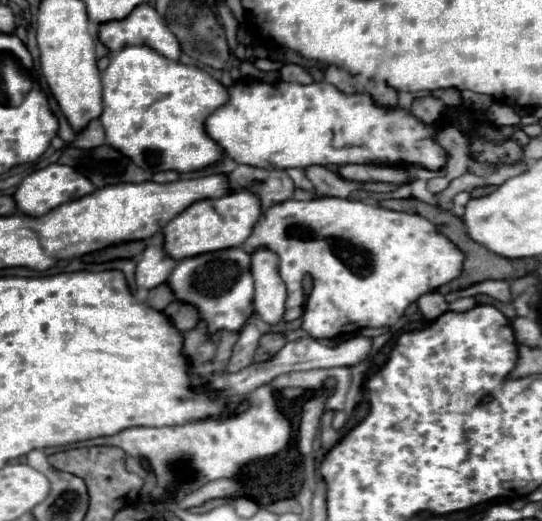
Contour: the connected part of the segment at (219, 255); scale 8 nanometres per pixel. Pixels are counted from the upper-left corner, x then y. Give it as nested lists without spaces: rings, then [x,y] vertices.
[[[242,247],[222,249],[214,253],[196,255],[190,259],[182,259],[172,273],[170,283],[176,287],[174,295],[200,311],[200,317],[208,321],[208,331],[214,333],[218,329],[240,331],[252,317],[252,275],[250,275],[250,255]]]

